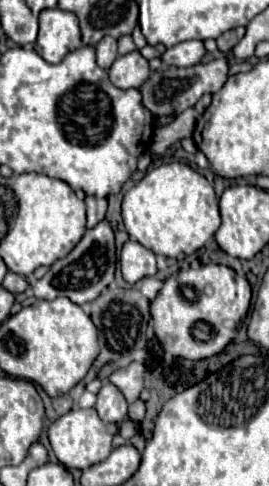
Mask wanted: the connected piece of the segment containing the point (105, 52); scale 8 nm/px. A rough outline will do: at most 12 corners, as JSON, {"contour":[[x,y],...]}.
{"contour":[[106,36],[96,44],[96,62],[108,70],[118,56],[116,40]]}

